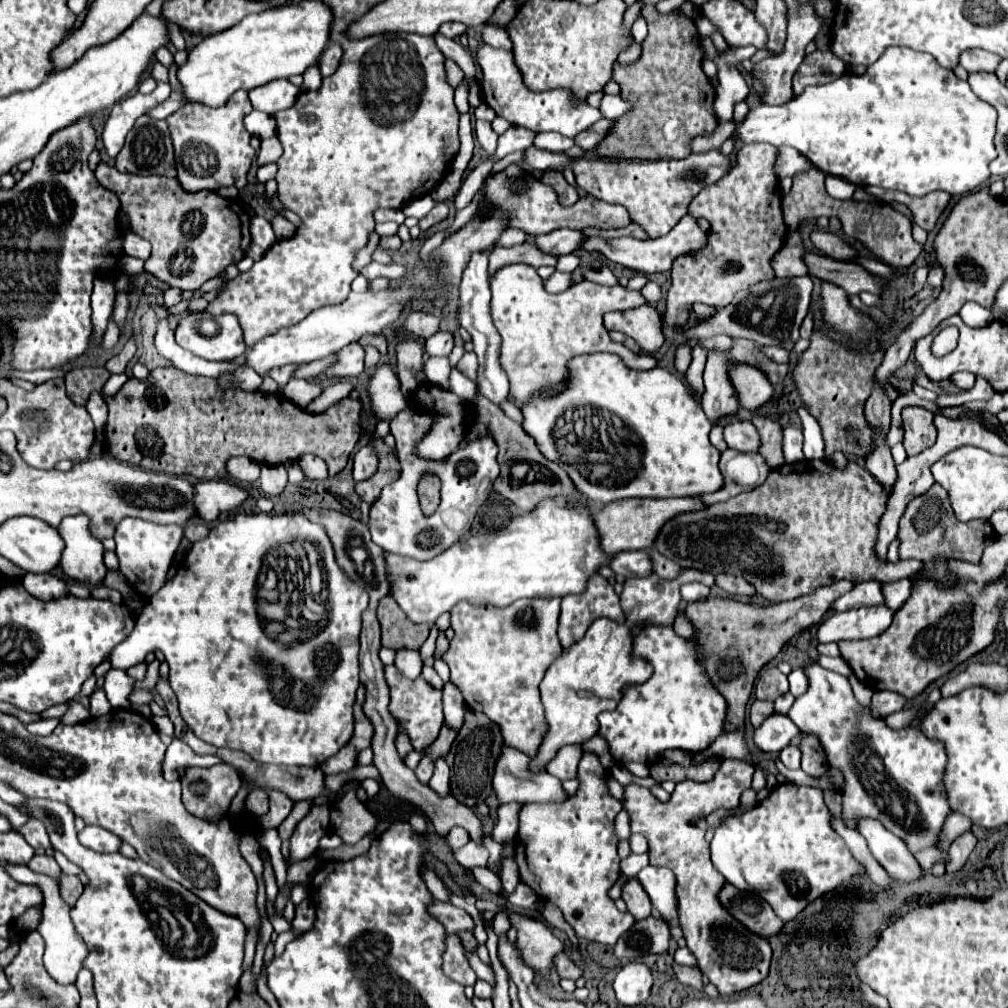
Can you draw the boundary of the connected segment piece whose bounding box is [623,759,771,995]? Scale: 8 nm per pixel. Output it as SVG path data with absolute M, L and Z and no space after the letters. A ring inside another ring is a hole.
M723 759L721 767L717 769L717 773L713 775L711 781L707 781L707 783L681 781L681 783L677 783L675 791L671 793L669 801L665 801L665 803L659 801L657 797L653 797L647 787L641 787L641 785L627 785L625 787L623 807L631 815L631 831L645 835L645 839L649 841L649 863L651 865L659 865L659 867L663 865L675 873L675 877L677 877L677 899L679 899L679 923L683 929L683 937L687 941L689 951L697 957L701 971L717 987L719 995L733 995L733 993L745 991L749 987L761 983L769 973L771 947L769 947L767 939L753 935L743 923L737 923L737 919L733 919L733 915L729 915L729 911L725 911L725 907L721 907L721 901L717 899L717 895L719 895L721 887L725 885L725 879L713 867L713 863L709 859L709 843L705 841L705 833L691 827L689 823L703 817L705 813L715 811L715 809L737 809L741 805L741 793L751 787L753 771L755 771L755 767L747 761ZM737 957L759 957L759 961L751 969L743 971L743 969L737 969Z

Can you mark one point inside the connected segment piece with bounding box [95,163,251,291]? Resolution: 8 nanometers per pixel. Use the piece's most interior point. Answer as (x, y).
(196, 235)

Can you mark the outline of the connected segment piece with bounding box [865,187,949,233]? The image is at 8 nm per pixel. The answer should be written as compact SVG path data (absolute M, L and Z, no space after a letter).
M867 187L865 191L869 195L875 195L875 199L879 203L895 201L895 203L905 205L913 213L915 225L919 225L927 233L935 227L941 211L949 203L949 195L943 193L943 191L935 191L935 193L929 193L925 197L911 197L911 195L905 195L905 193L899 193L899 191L885 191L881 187Z

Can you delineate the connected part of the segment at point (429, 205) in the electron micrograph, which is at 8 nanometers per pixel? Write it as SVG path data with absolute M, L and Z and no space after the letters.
M423 195L423 197L417 197L413 201L409 201L405 207L403 207L403 213L407 217L415 217L415 219L423 219L431 209L435 207L435 201L431 195Z

